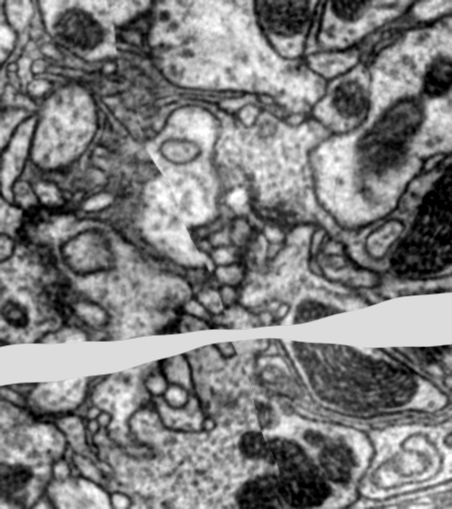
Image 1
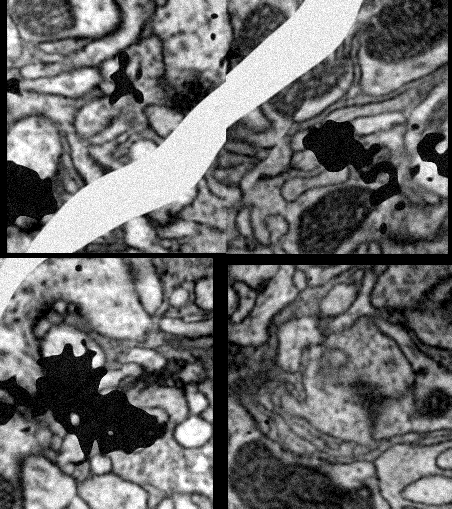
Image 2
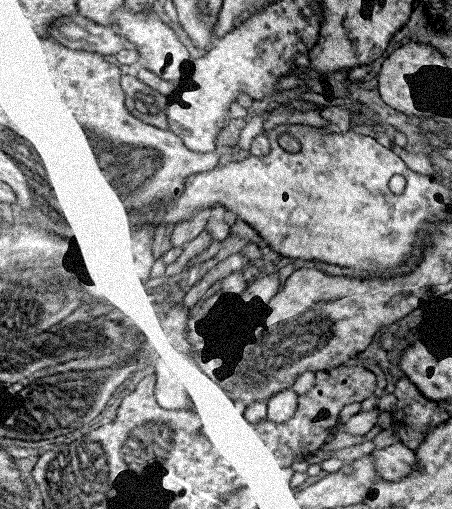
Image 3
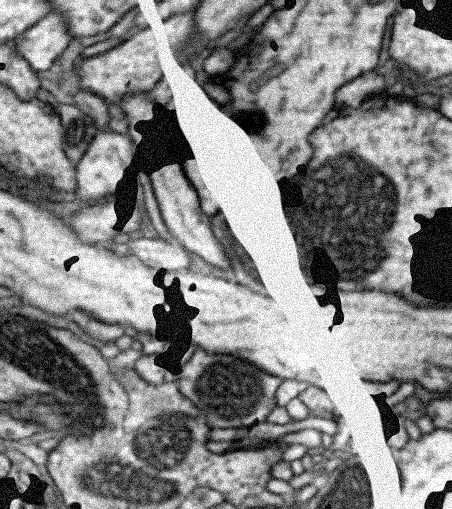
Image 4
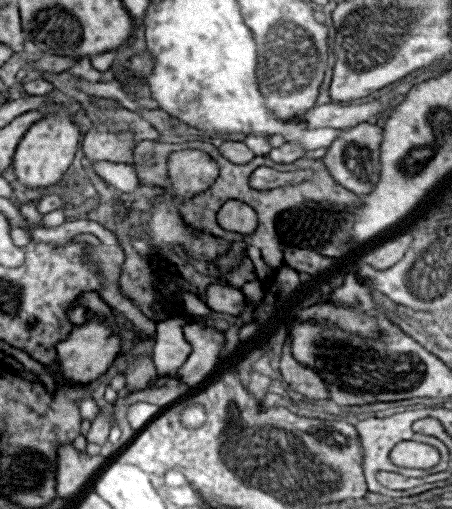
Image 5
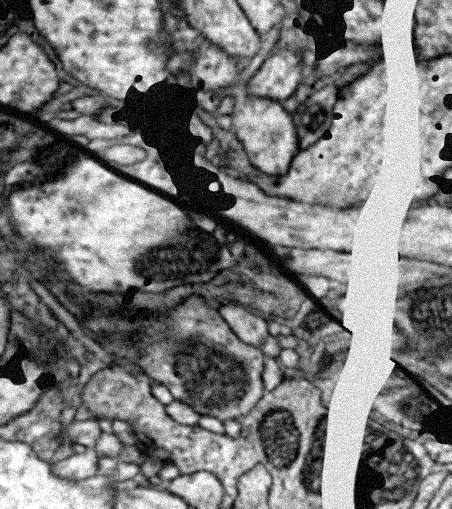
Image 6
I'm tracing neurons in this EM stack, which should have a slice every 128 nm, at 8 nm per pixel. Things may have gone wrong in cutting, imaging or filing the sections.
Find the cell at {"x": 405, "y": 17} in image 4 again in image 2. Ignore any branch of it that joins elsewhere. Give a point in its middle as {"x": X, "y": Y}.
{"x": 29, "y": 156}

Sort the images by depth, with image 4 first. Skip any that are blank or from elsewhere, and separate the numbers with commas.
4, 6, 3, 1, 5, 2

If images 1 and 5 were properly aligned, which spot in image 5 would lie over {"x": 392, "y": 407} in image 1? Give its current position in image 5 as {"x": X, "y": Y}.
{"x": 401, "y": 395}

